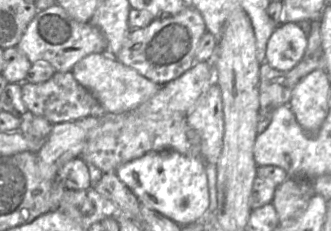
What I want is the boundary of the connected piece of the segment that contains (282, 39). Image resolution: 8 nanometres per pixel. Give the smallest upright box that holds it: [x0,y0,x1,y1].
[265,20,307,71]

